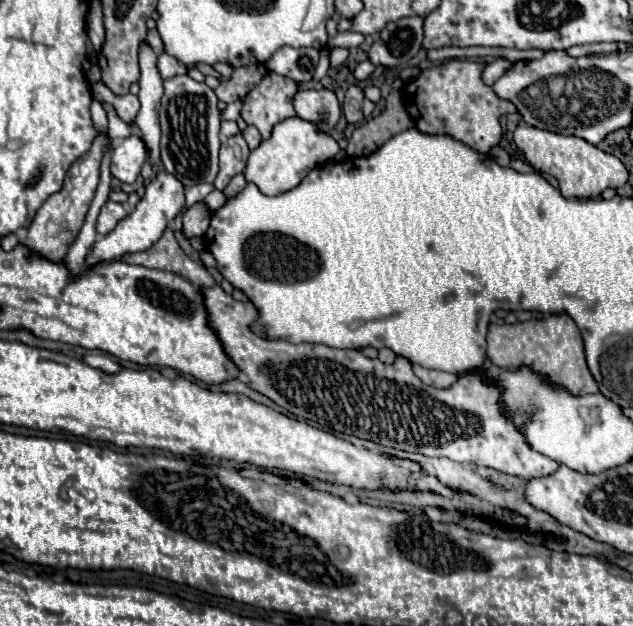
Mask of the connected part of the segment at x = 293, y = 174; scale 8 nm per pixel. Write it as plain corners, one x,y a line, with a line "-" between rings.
291,116
275,124
271,138
263,140
259,148
251,152
245,178
247,182
257,184
257,188
263,194
277,196
281,192
295,188
295,184
299,184
299,180
303,180
303,176
307,176
311,168
317,168
319,164
333,160
337,152
339,152
339,144
335,142
333,136
319,132
319,128
315,128
315,124
311,124
309,120
299,120
299,116

